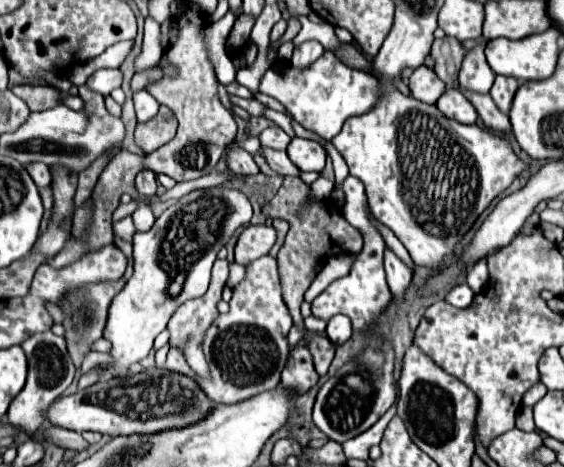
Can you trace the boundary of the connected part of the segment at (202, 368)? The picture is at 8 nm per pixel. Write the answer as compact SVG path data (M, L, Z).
M215 260L213 264L213 272L211 272L211 284L209 284L209 290L201 296L201 298L195 298L195 300L187 300L185 304L181 304L171 320L169 320L169 330L171 330L171 346L179 346L185 350L185 358L189 362L189 366L201 374L201 376L207 376L207 362L203 358L203 350L201 350L201 340L203 340L203 330L207 330L207 326L211 326L213 318L219 314L217 312L217 302L221 300L221 290L227 282L227 276L229 276L229 262L227 260Z

